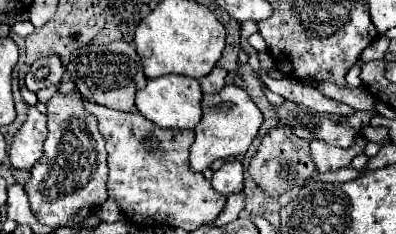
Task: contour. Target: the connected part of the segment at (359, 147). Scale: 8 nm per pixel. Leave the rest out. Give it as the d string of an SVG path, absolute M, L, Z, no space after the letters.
M360 137L360 141L356 141L356 145L352 145L352 149L340 149L334 145L324 145L324 141L312 141L310 157L312 157L318 173L338 171L342 167L348 167L352 157L356 157L358 153L364 151L364 145L366 145L364 137Z

